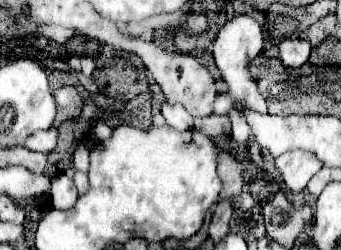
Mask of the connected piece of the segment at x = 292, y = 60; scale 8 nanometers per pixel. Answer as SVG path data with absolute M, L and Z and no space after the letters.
M284 39L280 43L280 61L284 67L300 67L308 61L312 45L308 39Z

